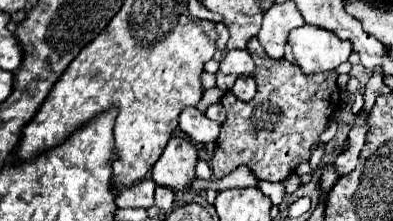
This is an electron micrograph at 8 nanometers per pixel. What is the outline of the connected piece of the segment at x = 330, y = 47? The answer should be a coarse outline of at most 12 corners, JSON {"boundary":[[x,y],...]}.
{"boundary":[[293,29],[289,45],[307,75],[337,69],[353,51],[333,31]]}

